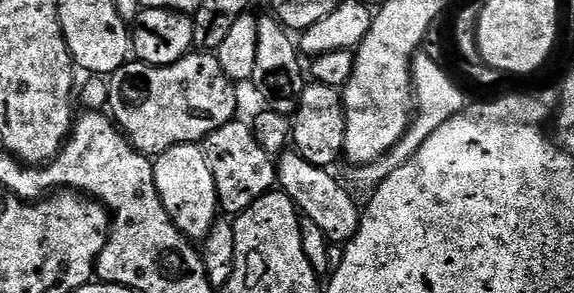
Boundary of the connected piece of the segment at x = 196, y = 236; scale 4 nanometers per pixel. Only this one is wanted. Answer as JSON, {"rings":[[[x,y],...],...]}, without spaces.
{"rings":[[[200,144],[174,146],[155,157],[152,169],[162,206],[166,214],[170,214],[176,229],[190,241],[203,242],[216,222],[220,208],[220,199],[214,186],[214,174],[210,174],[203,147]]]}

